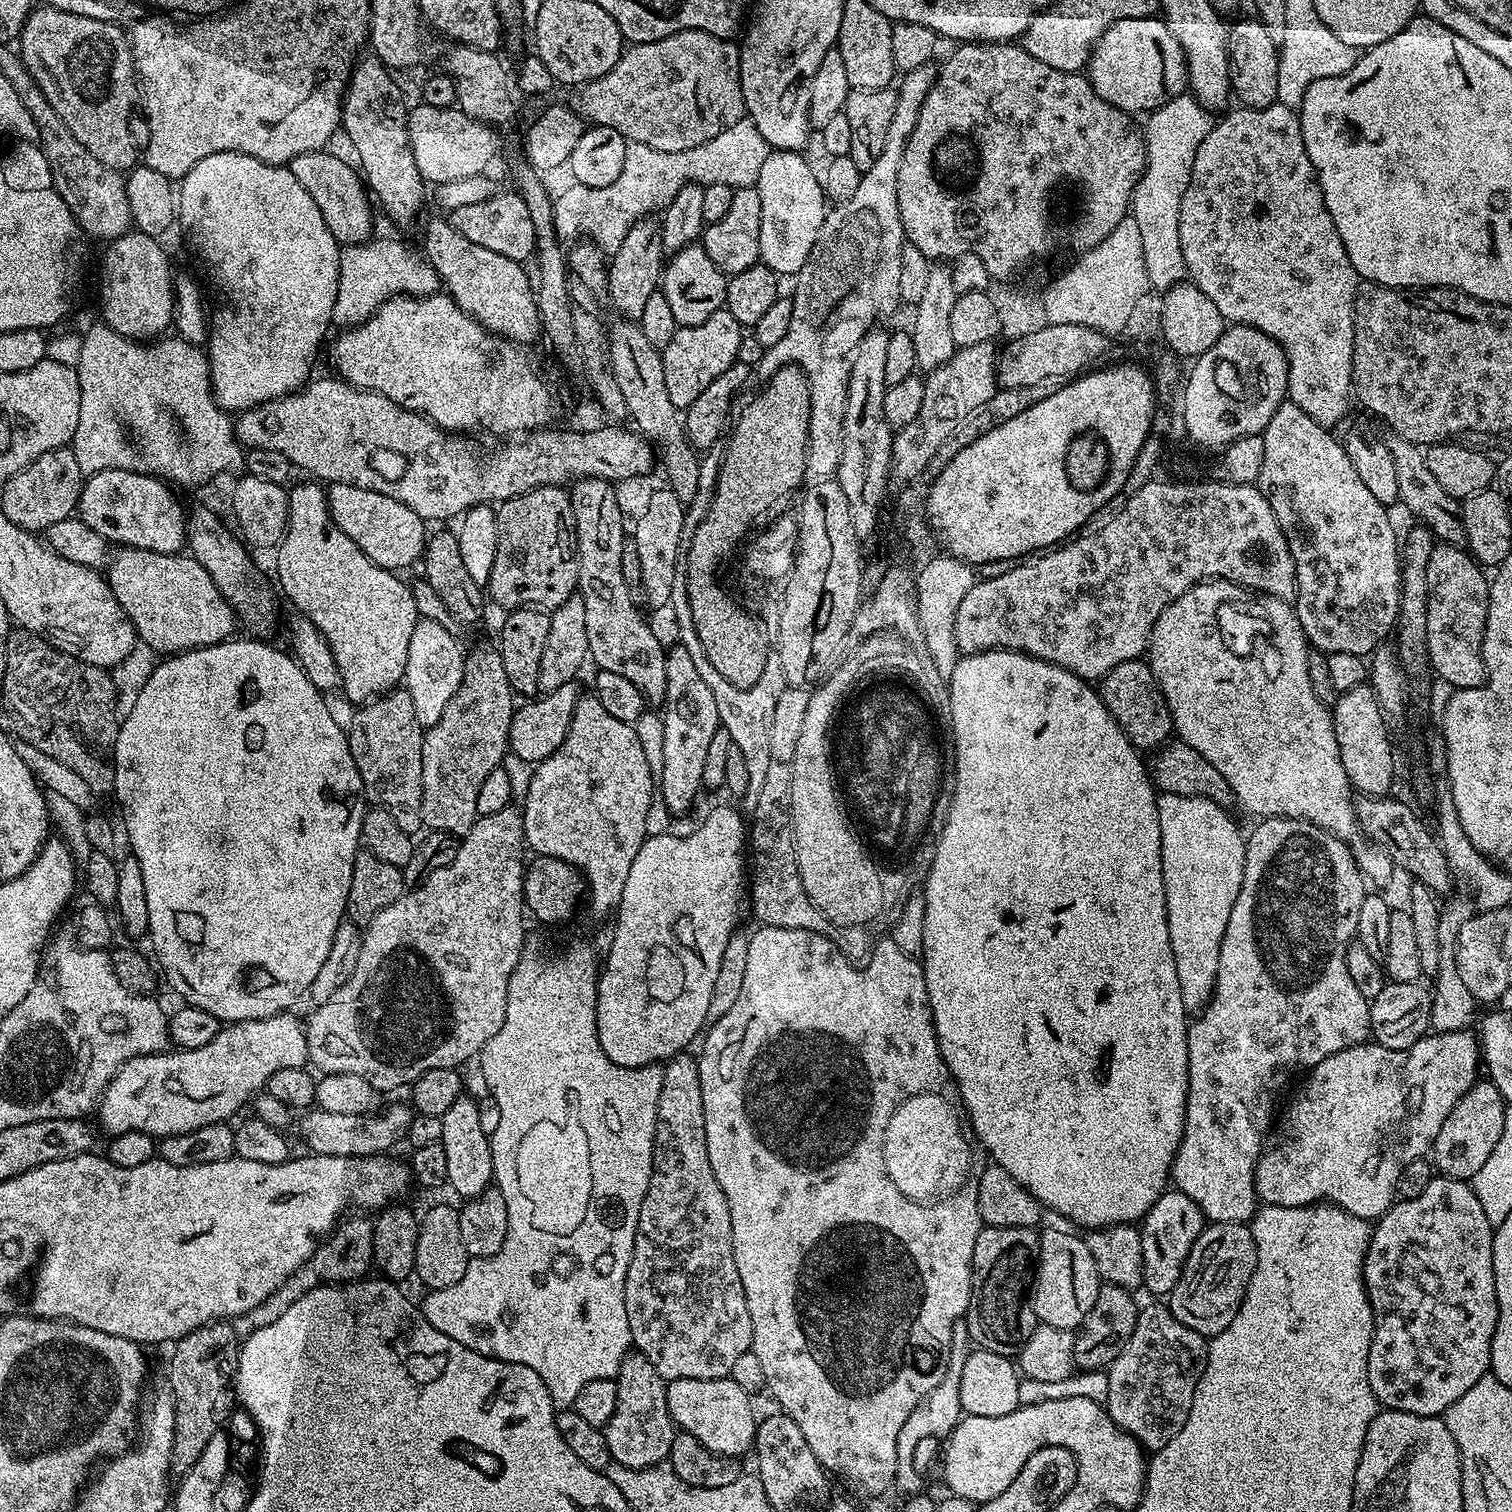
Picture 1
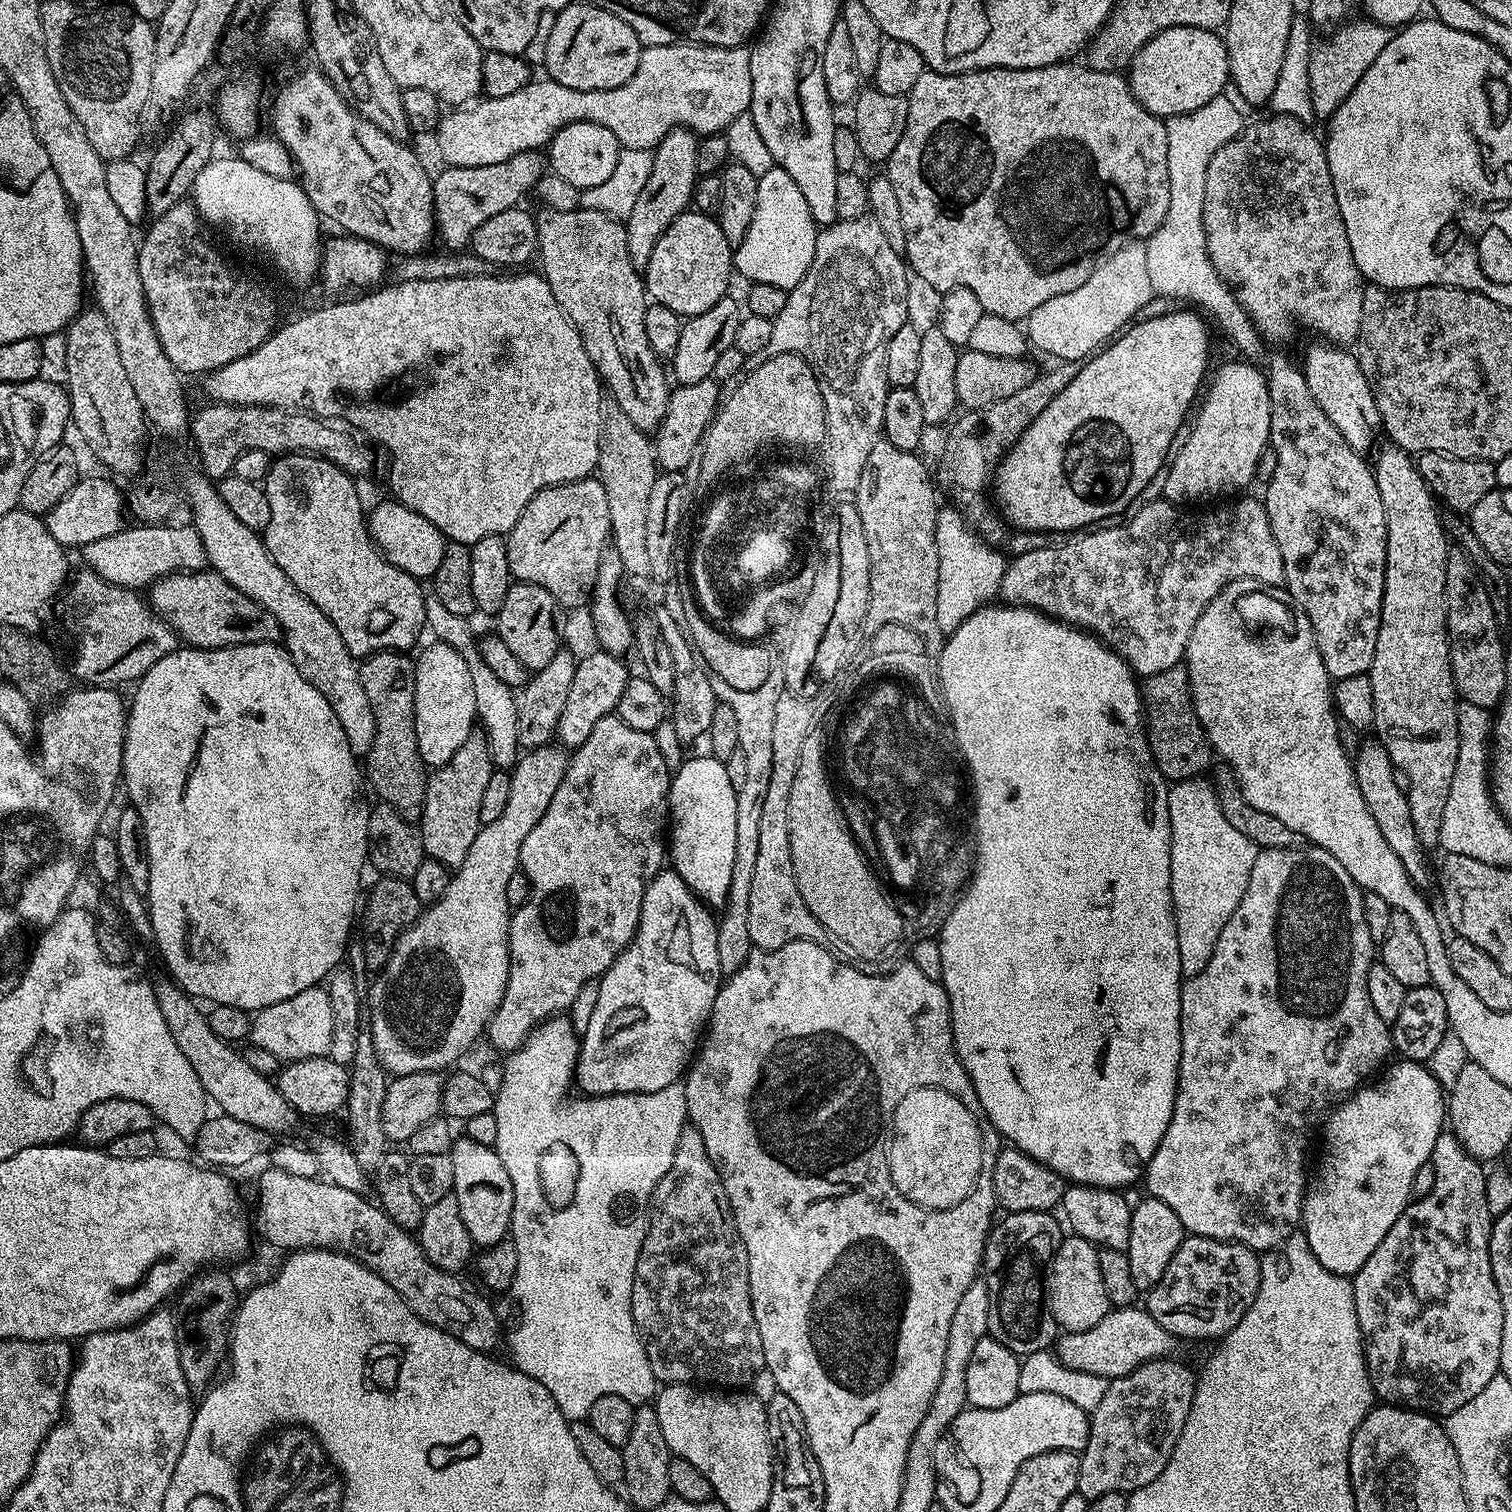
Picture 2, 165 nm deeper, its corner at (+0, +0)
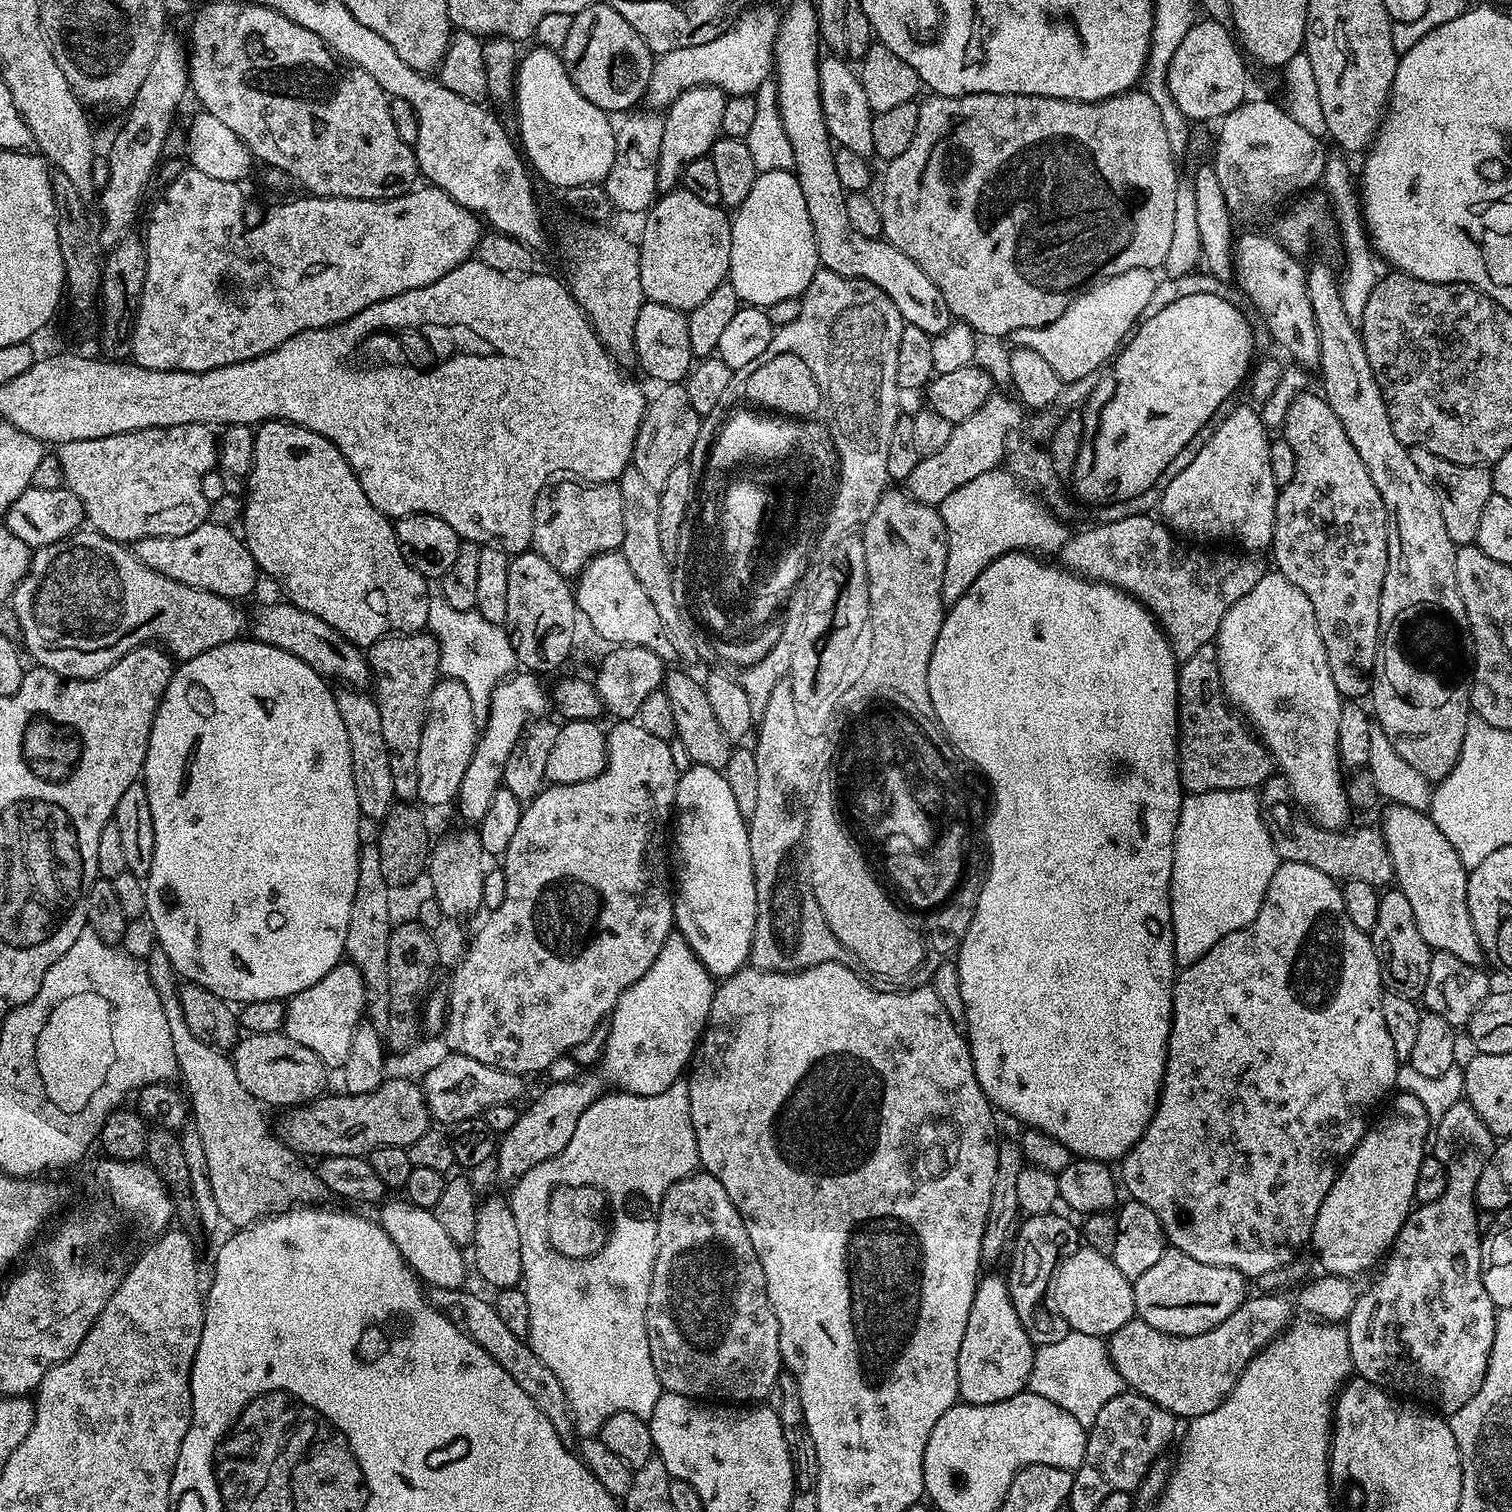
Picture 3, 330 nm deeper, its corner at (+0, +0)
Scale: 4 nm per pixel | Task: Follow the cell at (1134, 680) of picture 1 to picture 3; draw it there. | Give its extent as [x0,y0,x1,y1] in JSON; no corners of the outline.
[1176,643,1274,793]

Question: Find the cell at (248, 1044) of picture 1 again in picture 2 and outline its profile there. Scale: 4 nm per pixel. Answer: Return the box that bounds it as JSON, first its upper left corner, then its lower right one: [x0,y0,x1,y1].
[250,986,334,1062]

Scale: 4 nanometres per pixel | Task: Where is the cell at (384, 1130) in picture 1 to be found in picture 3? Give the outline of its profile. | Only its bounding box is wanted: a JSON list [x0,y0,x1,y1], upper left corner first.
[422,1051,525,1126]

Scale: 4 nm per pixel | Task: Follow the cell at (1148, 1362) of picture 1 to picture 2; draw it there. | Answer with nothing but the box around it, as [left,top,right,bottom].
[1077,1358,1197,1502]

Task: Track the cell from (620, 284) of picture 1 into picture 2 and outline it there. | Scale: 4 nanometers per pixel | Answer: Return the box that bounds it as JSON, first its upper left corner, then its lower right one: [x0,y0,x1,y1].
[623,127,698,269]

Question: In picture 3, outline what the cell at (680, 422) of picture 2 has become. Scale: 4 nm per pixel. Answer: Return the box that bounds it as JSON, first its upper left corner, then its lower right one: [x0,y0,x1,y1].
[631,383,702,490]

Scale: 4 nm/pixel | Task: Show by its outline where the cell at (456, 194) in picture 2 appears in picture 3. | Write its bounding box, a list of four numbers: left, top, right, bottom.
[131,166,482,372]

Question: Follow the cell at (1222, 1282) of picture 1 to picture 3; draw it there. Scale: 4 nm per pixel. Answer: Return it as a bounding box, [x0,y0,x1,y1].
[1133,1247,1246,1334]

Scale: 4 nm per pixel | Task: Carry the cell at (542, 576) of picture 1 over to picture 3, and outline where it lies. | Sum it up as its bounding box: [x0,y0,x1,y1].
[532,479,624,578]

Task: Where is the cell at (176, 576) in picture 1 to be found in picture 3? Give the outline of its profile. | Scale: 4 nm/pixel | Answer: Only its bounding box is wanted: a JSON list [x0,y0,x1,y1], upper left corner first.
[250,602,369,690]

